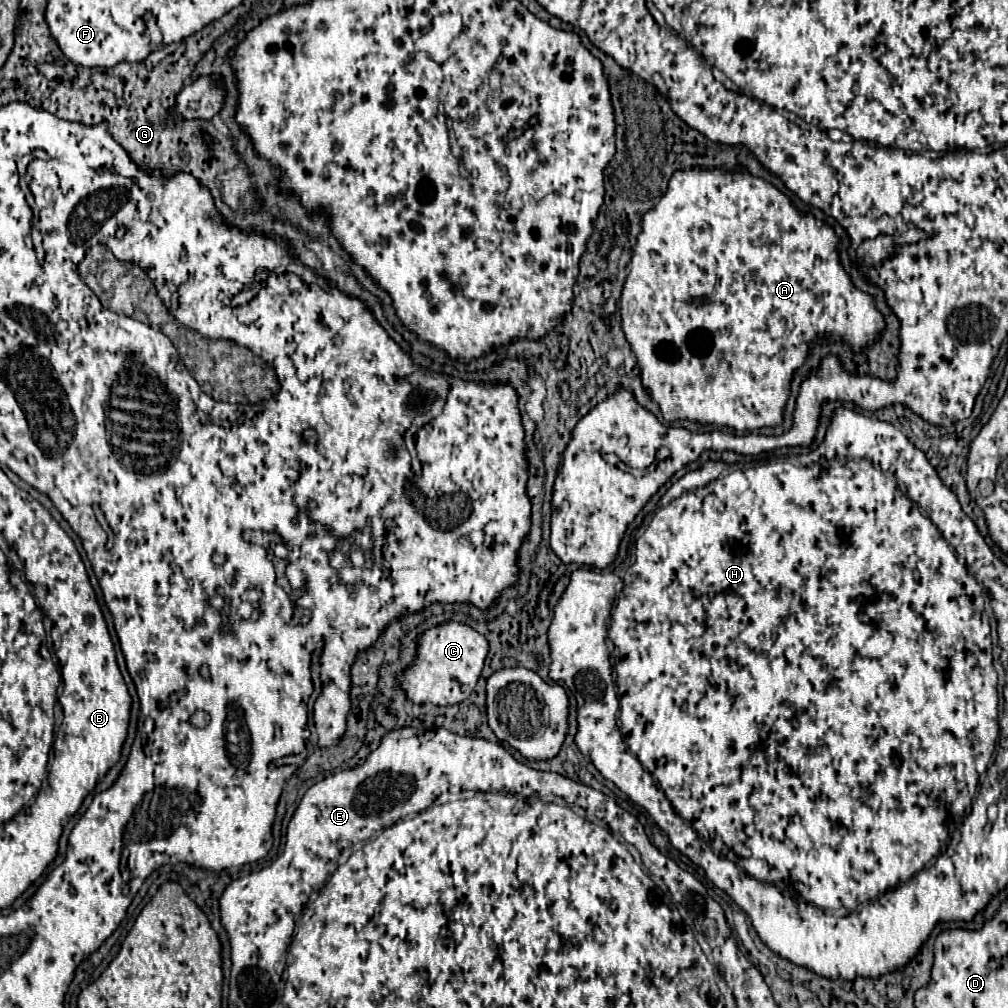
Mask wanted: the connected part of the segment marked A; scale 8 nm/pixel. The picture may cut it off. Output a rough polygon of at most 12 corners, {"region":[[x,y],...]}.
{"region":[[674,172],[620,312],[664,418],[778,426],[884,330],[836,234]]}

